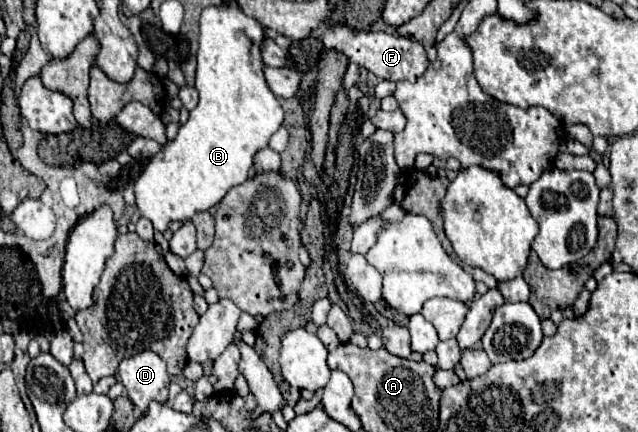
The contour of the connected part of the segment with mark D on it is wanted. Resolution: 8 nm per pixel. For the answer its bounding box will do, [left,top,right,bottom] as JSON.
[119,349,169,413]

